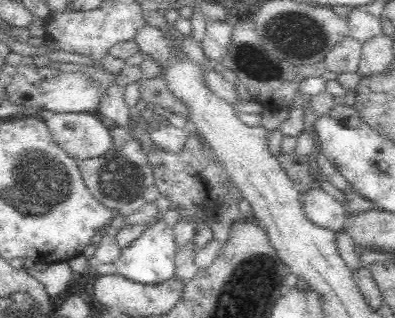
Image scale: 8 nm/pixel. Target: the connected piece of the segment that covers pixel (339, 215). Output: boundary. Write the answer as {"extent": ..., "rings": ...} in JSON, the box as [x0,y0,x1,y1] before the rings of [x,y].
{"extent":[299,186,348,232],"rings":[[[314,186],[308,192],[301,193],[299,199],[306,218],[322,228],[336,232],[348,215],[342,204],[320,187]]]}

